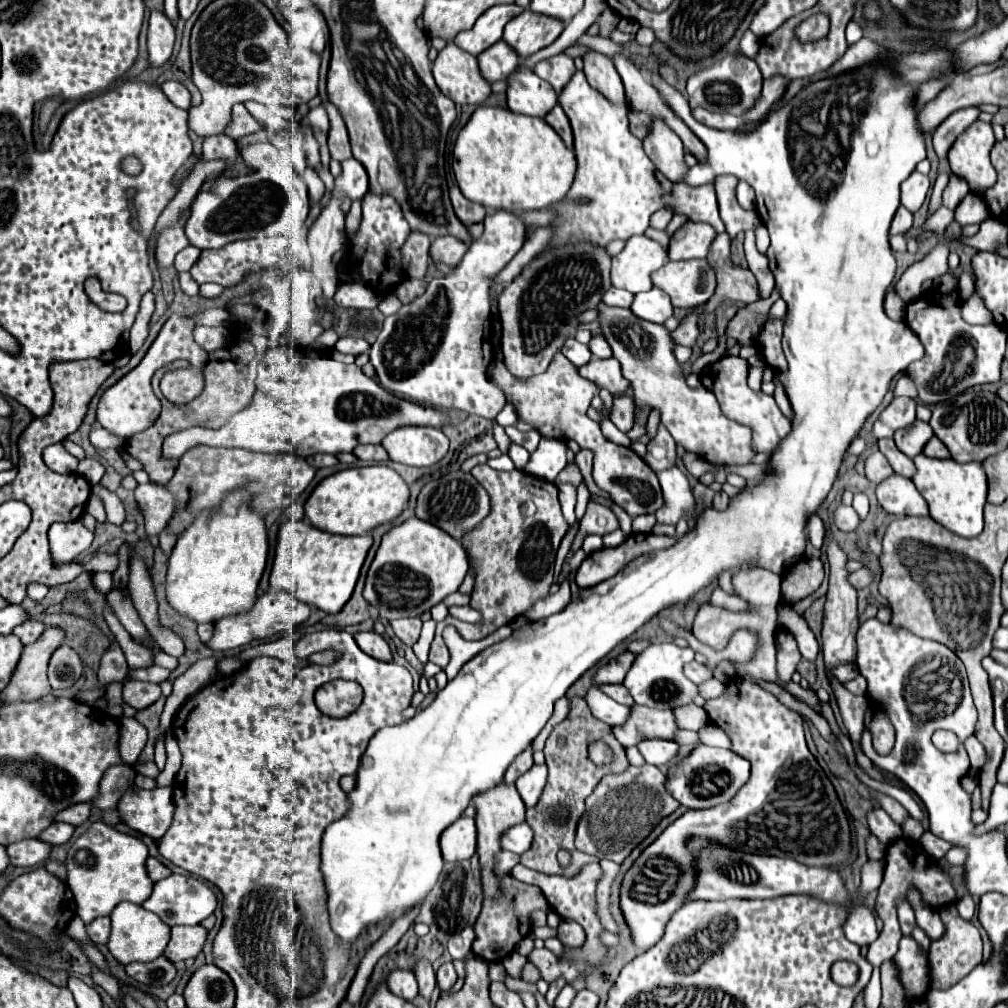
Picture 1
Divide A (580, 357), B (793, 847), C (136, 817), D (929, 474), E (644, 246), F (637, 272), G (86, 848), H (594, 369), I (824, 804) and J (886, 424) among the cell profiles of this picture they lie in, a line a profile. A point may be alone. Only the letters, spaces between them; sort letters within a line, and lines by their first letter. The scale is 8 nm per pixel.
A
B I
C
D
E F
G
H
J

